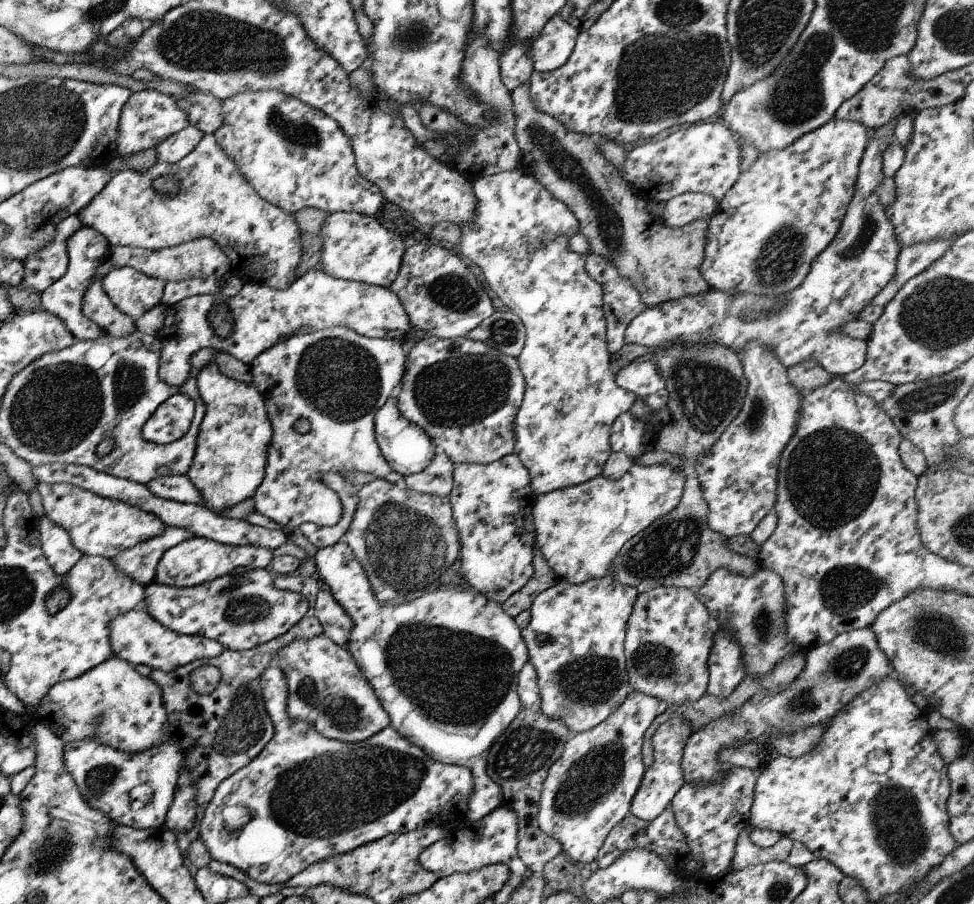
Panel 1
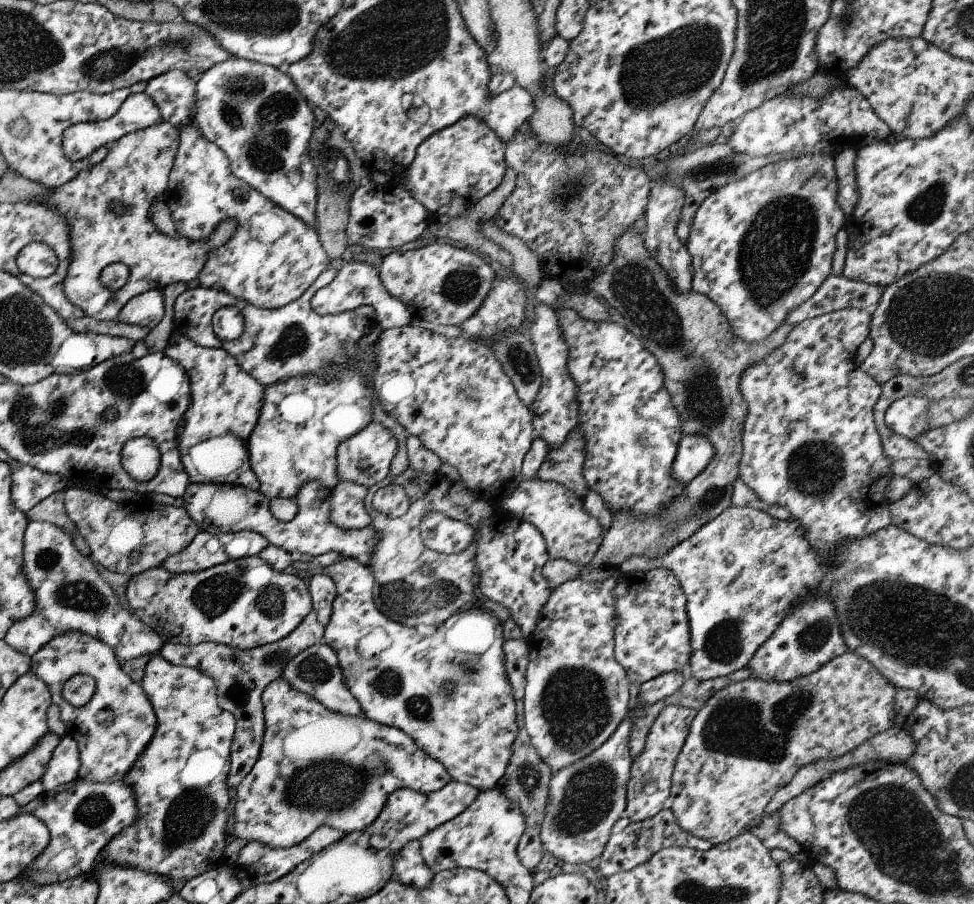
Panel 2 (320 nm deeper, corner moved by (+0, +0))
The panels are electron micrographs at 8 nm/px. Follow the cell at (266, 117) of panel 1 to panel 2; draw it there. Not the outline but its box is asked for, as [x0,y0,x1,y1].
[193,57,316,230]

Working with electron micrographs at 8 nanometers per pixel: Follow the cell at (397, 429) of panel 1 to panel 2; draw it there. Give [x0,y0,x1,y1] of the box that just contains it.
[336,421,397,488]

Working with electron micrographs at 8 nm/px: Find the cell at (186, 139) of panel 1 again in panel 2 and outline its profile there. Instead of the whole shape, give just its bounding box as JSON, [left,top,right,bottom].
[41,120,239,321]

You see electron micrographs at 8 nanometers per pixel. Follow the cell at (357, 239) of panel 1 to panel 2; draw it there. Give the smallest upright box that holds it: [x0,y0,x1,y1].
[311,262,410,330]

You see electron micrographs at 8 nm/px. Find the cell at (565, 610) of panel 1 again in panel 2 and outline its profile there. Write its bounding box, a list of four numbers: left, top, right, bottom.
[522,570,630,774]

